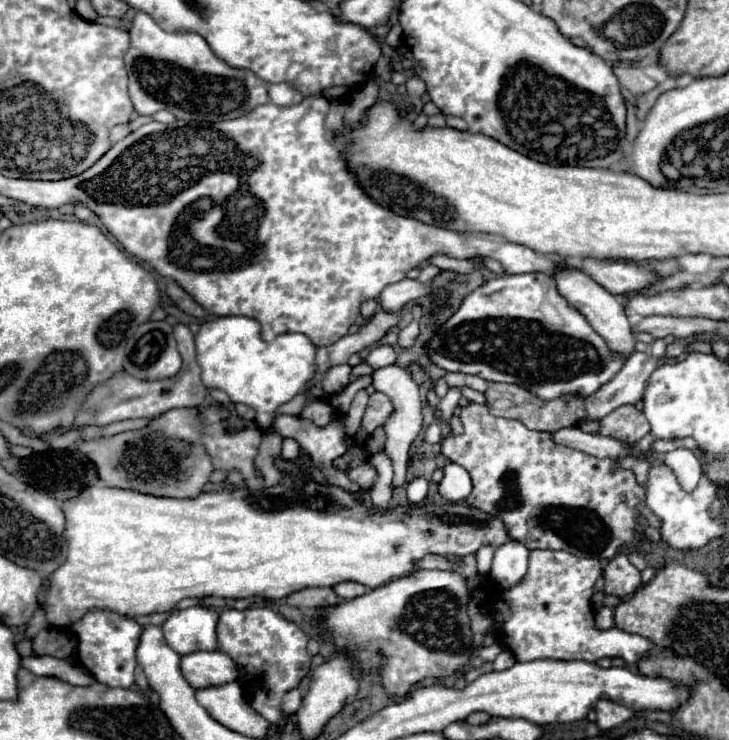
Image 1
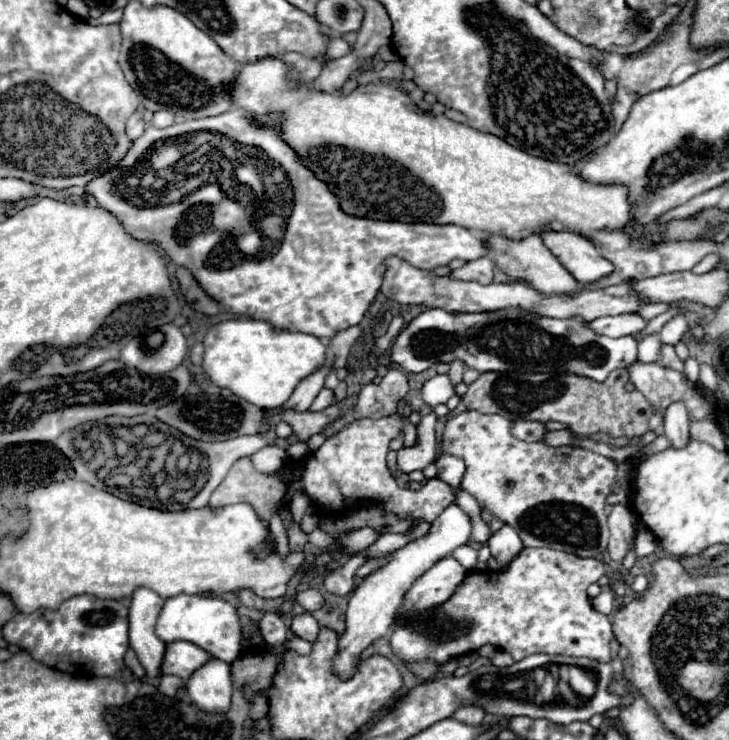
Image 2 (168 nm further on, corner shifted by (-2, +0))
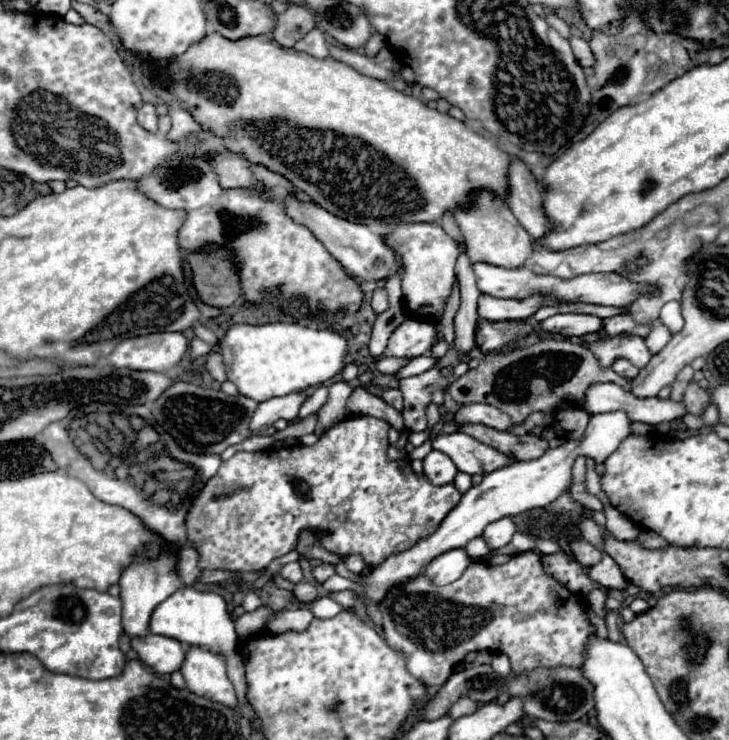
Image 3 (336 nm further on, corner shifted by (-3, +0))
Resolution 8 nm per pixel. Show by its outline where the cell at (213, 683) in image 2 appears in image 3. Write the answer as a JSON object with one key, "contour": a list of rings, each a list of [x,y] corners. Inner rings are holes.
{"contour":[[[189,646],[185,662],[181,666],[181,674],[193,694],[219,702],[223,706],[237,706],[235,690],[225,672],[223,656],[197,646]]]}

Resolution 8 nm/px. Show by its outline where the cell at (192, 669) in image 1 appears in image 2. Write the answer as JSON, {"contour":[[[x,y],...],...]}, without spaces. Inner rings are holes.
{"contour":[[[184,640],[168,642],[162,658],[160,674],[174,674],[186,680],[198,666],[202,666],[202,662],[206,662],[206,658],[210,658],[210,654],[198,650],[198,646],[194,646],[192,642],[184,642]]]}

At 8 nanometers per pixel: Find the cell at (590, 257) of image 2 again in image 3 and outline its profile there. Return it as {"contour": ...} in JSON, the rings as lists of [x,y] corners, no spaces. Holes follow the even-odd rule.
{"contour":[[[515,160],[511,164],[509,184],[511,184],[511,194],[507,196],[509,210],[515,214],[519,224],[531,234],[535,242],[545,238],[555,228],[555,224],[551,222],[551,218],[547,218],[547,212],[543,210],[543,192],[525,162]]]}

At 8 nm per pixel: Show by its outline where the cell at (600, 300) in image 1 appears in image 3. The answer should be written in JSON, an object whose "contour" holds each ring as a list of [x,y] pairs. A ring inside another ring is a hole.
{"contour":[[[477,192],[473,198],[473,206],[469,210],[453,212],[461,234],[467,242],[467,256],[471,262],[487,262],[501,268],[521,268],[533,254],[533,238],[519,226],[517,218],[507,210],[507,204],[495,198],[491,192]]]}

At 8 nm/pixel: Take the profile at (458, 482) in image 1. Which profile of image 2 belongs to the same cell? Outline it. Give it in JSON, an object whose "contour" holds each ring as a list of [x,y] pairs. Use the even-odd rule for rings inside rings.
{"contour":[[[440,454],[436,460],[434,460],[436,468],[438,468],[438,474],[436,478],[440,478],[442,482],[446,482],[448,486],[452,488],[458,488],[460,482],[462,482],[462,474],[466,470],[464,462],[456,456],[450,456],[450,454]]]}

